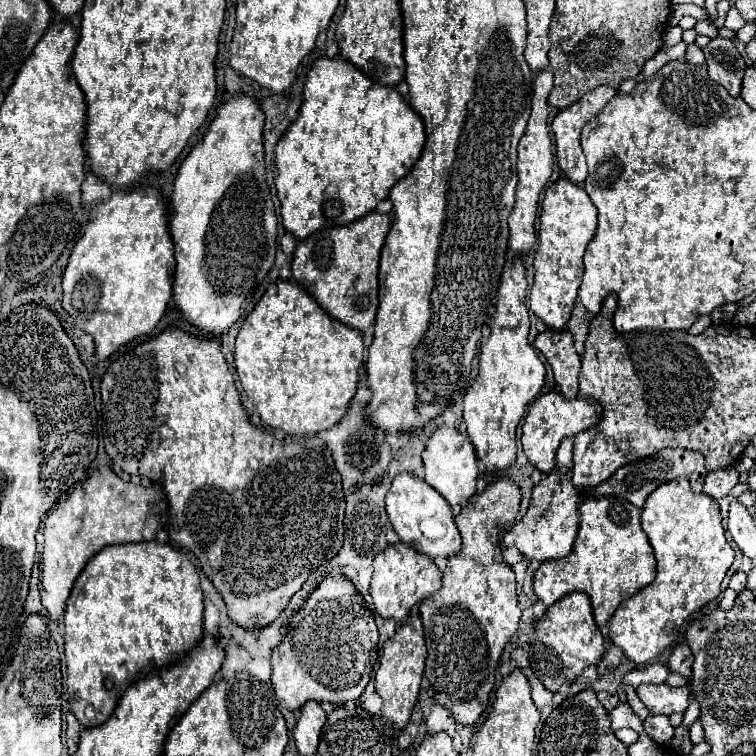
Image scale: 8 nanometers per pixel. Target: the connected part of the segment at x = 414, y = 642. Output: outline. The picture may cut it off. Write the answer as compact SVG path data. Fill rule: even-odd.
M414 610L398 628L392 638L388 638L382 646L382 658L380 666L376 670L376 692L382 696L382 714L392 720L398 728L404 728L410 720L412 708L418 698L420 680L424 672L424 660L426 660L426 642L424 642L424 630L418 612Z

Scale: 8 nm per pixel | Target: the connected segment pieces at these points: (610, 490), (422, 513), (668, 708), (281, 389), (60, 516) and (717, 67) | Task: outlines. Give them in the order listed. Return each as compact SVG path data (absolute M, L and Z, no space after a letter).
M666 448L662 452L656 452L654 456L646 456L644 460L638 460L634 464L626 464L622 468L618 468L618 472L614 472L614 476L606 482L602 482L596 488L598 496L618 496L618 498L626 498L630 500L634 506L642 508L646 498L650 496L650 492L654 492L658 486L678 478L678 476L688 476L690 478L690 486L692 492L702 492L704 486L704 478L706 478L708 470L704 468L704 456L700 452L690 452L690 450L674 450L674 448Z
M400 472L394 480L392 486L386 494L386 512L392 522L394 532L398 538L410 546L416 548L418 552L436 558L436 556L452 556L460 550L460 532L454 524L454 514L446 500L430 488L422 478L410 472Z
M644 684L636 688L638 698L644 702L650 714L684 712L688 708L688 686L672 688L668 684Z
M294 280L272 282L260 302L244 320L234 348L236 372L242 388L260 414L266 428L282 428L286 434L316 434L336 426L348 410L348 404L358 388L358 370L362 366L364 340L362 332L350 330L330 314Z
M100 468L94 474L86 478L80 486L74 488L74 492L64 498L60 504L56 504L54 510L50 510L48 518L44 520L44 548L42 548L42 574L40 574L40 590L42 590L42 604L48 610L48 616L52 620L60 620L66 600L72 592L74 580L86 566L88 558L92 558L96 552L100 552L104 546L110 544L122 544L122 542L142 542L142 540L154 540L158 530L162 528L162 520L166 520L168 514L168 500L158 482L148 484L146 488L142 484L134 482L122 482L112 468Z
M718 36L704 48L704 54L710 78L722 84L730 92L730 96L740 96L746 62L738 54L734 42L730 38Z

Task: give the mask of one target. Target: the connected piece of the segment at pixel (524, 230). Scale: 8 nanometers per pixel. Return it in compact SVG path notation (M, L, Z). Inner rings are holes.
M546 68L536 72L534 80L534 98L532 98L532 114L528 118L526 134L518 144L518 190L516 190L516 204L508 218L510 224L510 252L512 254L528 254L536 242L536 210L540 192L546 186L552 174L552 140L548 134L548 94L552 90L552 72Z

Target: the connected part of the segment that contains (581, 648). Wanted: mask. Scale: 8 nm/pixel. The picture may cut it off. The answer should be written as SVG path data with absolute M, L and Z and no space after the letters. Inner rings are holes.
M572 592L554 602L538 620L534 634L524 642L524 650L528 652L532 672L550 692L558 692L564 682L574 682L584 668L600 662L604 654L604 636L594 622L590 598L584 592Z

